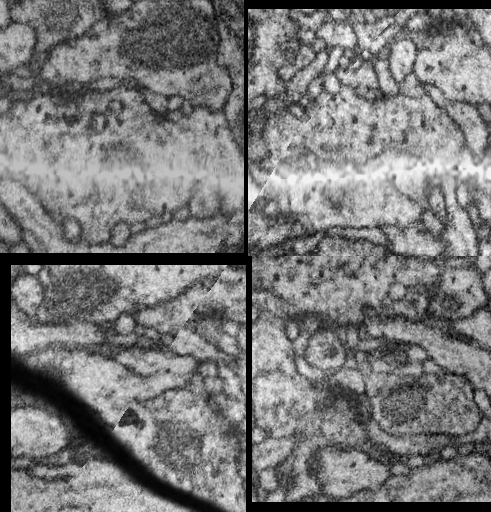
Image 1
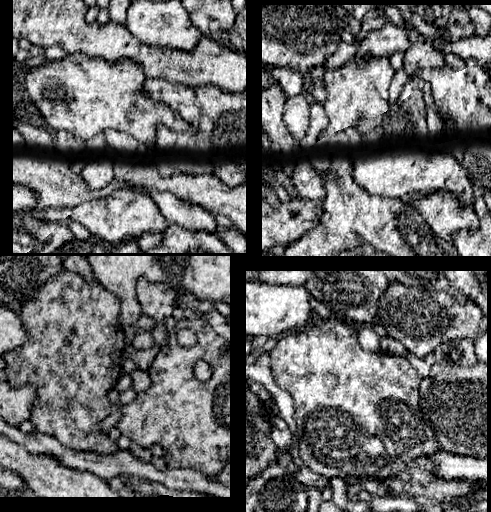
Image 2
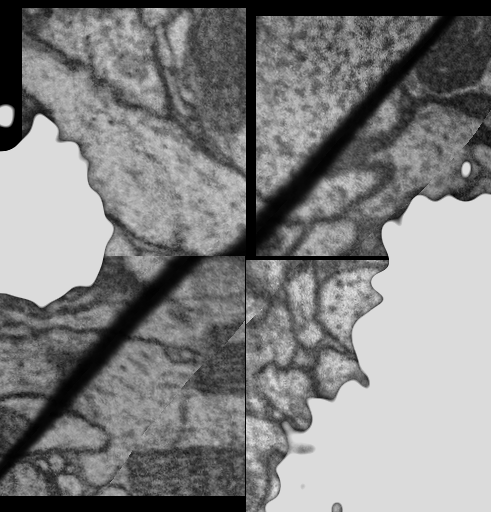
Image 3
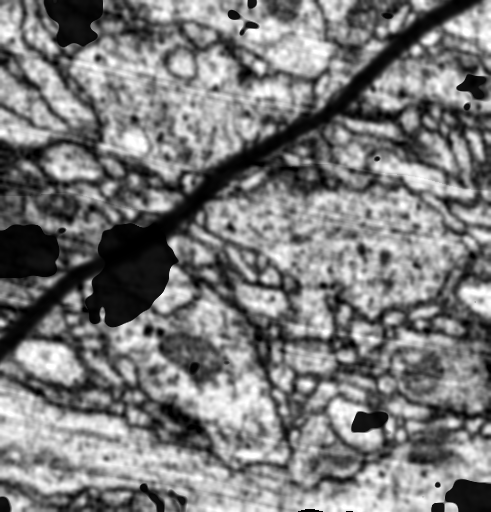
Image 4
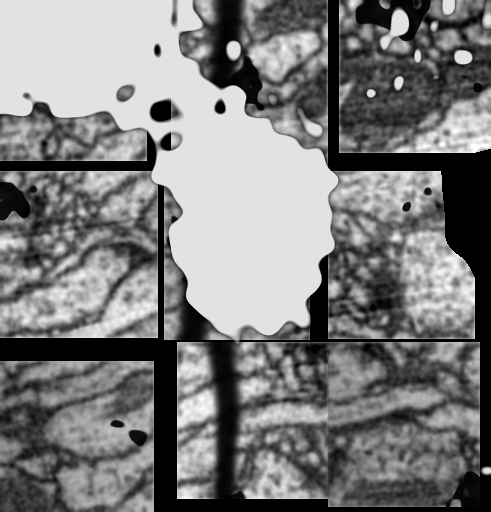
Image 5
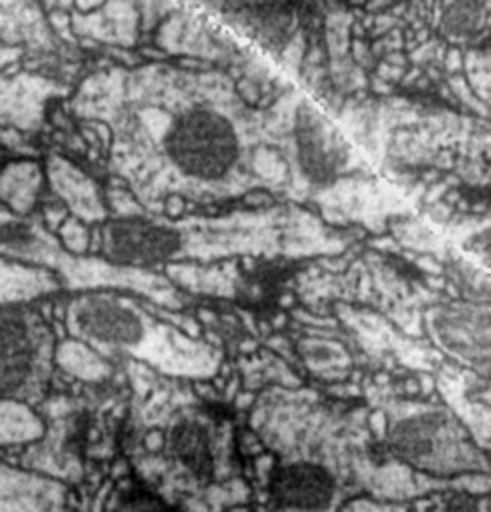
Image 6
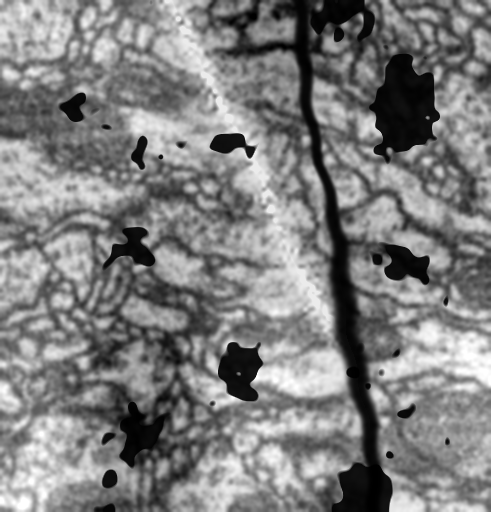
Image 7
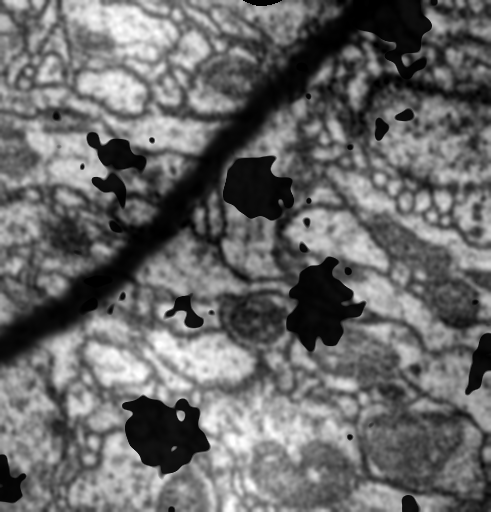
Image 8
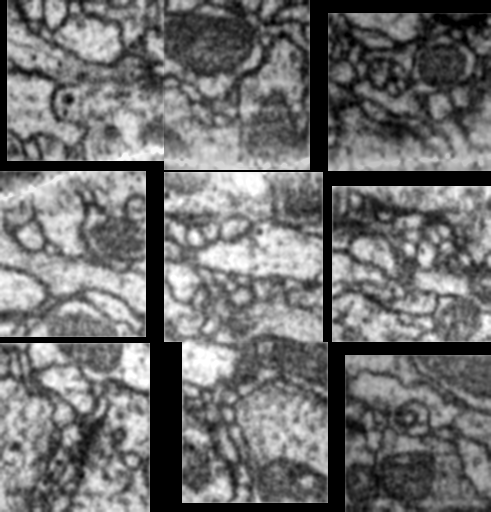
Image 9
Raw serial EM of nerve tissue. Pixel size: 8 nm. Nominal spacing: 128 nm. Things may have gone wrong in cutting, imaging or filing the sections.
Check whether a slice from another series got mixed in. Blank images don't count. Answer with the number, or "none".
3

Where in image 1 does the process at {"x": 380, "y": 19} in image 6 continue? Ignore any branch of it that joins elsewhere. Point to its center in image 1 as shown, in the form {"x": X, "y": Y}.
{"x": 343, "y": 35}

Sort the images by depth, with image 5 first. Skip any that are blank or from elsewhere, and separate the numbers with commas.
5, 7, 8, 2, 9, 6, 1, 4

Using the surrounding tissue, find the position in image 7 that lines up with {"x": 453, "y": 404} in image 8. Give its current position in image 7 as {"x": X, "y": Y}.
{"x": 479, "y": 384}

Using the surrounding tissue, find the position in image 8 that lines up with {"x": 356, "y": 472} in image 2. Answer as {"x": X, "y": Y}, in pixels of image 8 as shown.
{"x": 300, "y": 511}

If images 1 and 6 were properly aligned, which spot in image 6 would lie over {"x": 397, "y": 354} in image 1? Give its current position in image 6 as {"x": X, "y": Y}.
{"x": 410, "y": 383}

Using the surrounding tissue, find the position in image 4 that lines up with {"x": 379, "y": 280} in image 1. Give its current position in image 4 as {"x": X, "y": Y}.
{"x": 414, "y": 250}

